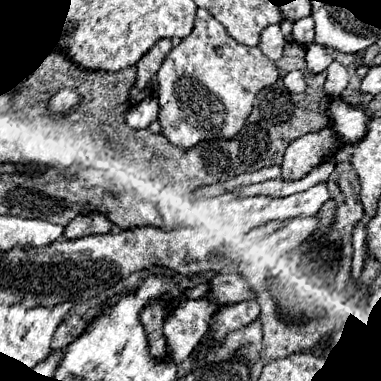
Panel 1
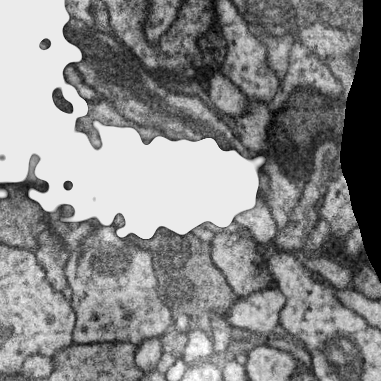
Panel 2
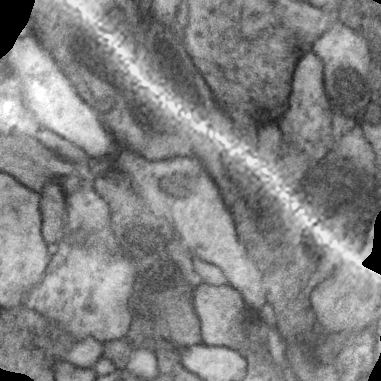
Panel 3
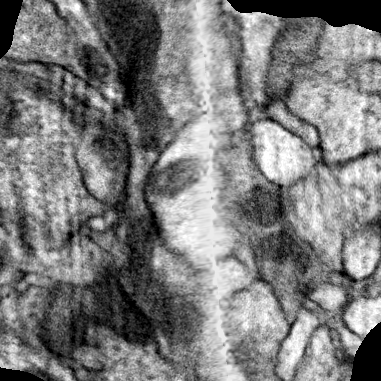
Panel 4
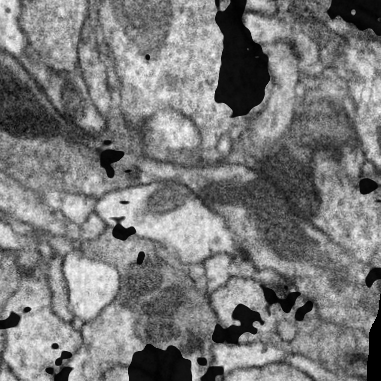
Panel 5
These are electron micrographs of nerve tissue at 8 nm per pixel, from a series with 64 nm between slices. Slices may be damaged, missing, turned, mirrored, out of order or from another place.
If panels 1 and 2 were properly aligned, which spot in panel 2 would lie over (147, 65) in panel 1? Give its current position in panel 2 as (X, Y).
(51, 262)

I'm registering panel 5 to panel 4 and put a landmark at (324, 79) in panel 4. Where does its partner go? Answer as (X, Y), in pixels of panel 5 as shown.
(3, 299)

